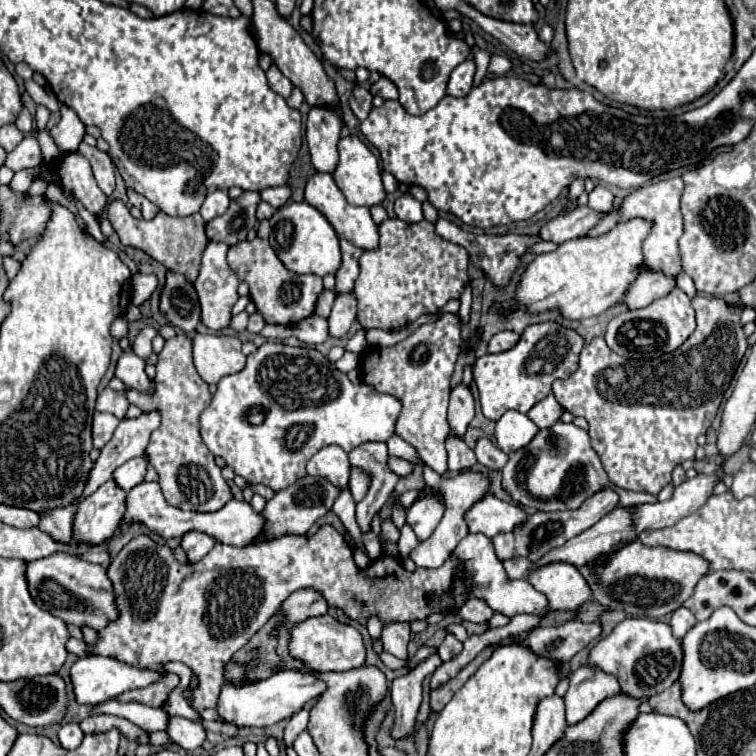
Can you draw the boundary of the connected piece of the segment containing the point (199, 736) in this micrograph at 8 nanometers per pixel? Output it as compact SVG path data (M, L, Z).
M170 716L168 718L168 728L166 734L170 736L170 740L174 744L178 744L184 750L194 750L198 746L202 746L206 732L198 722L180 718L180 716Z

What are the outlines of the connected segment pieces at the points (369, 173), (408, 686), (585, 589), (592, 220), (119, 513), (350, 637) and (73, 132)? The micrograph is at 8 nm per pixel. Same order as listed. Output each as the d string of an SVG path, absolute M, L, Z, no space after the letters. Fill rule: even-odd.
M346 136L338 142L340 162L334 170L334 182L352 206L374 206L386 196L376 156L358 136Z
M434 652L418 666L410 668L404 676L396 678L390 686L390 698L396 708L396 726L392 730L394 738L404 738L412 732L418 706L422 702L422 682L442 664L440 656Z
M554 562L530 570L528 582L546 594L552 610L578 610L582 604L592 602L592 590L576 566Z
M584 206L584 208L574 208L570 214L562 214L552 218L548 224L542 226L540 234L544 240L552 240L556 244L562 244L572 238L580 238L588 234L604 216L598 214L596 210Z
M104 482L92 496L88 496L74 516L74 538L98 544L114 534L124 516L126 492L114 482Z
M332 616L308 618L296 624L290 632L290 654L302 660L308 668L318 672L342 672L360 668L366 662L366 648L360 632L348 624L334 620Z
M62 106L62 118L60 122L50 130L50 136L54 138L54 142L58 144L62 154L68 152L76 152L84 134L86 134L86 126L84 122L76 116L76 112L68 106Z

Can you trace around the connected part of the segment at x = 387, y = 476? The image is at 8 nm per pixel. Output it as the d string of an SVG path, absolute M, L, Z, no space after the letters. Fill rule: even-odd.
M366 442L348 452L350 464L370 476L370 488L362 502L356 504L356 520L362 532L370 530L372 516L384 506L386 498L400 480L388 468L388 446L382 442Z

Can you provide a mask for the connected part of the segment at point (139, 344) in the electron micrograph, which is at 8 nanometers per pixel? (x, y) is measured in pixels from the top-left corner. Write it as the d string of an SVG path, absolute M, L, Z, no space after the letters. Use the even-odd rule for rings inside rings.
M152 326L144 328L144 330L136 336L136 340L134 340L134 344L132 344L134 354L146 360L146 358L152 354L152 338L154 338L154 336L156 336L156 330L154 330Z

